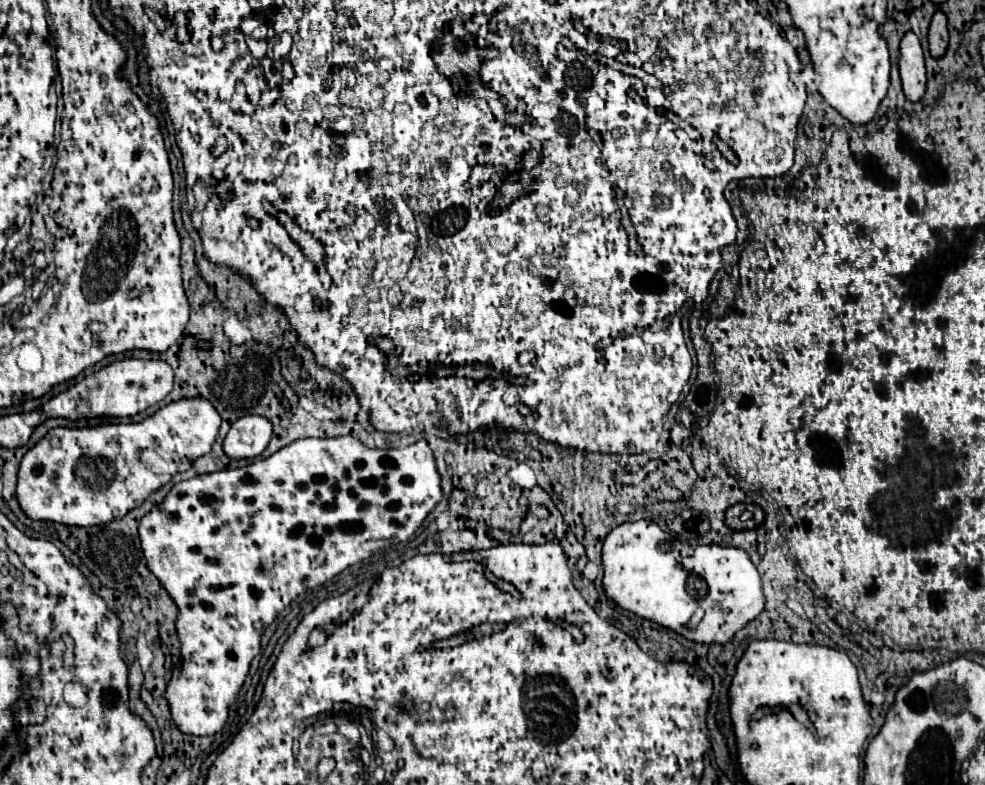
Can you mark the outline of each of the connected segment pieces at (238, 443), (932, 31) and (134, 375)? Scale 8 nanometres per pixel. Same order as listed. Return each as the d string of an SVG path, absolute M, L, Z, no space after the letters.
M247 415L235 421L223 441L229 459L259 457L271 439L271 423L259 415Z
M937 11L933 15L931 27L929 27L929 49L931 57L943 57L949 45L949 33L947 33L947 17L943 11Z
M125 359L103 367L101 371L85 377L81 383L59 393L45 403L45 417L63 417L69 421L97 419L97 417L131 417L137 415L161 399L173 389L173 369L165 361Z

